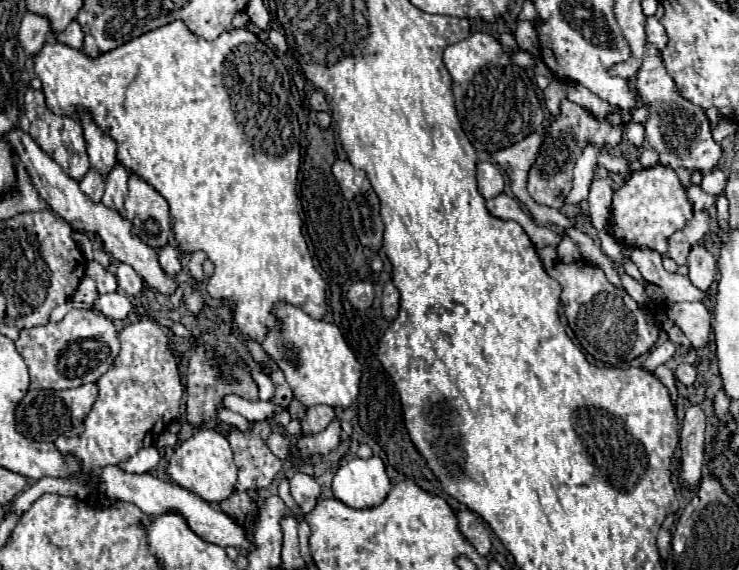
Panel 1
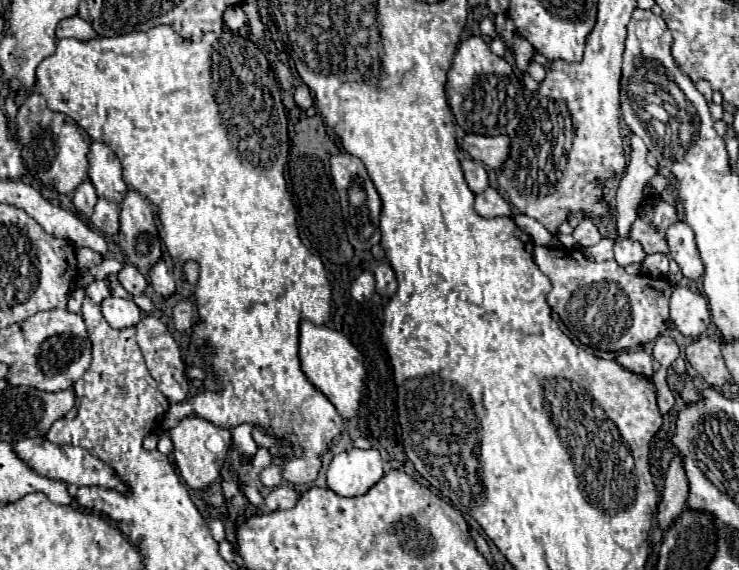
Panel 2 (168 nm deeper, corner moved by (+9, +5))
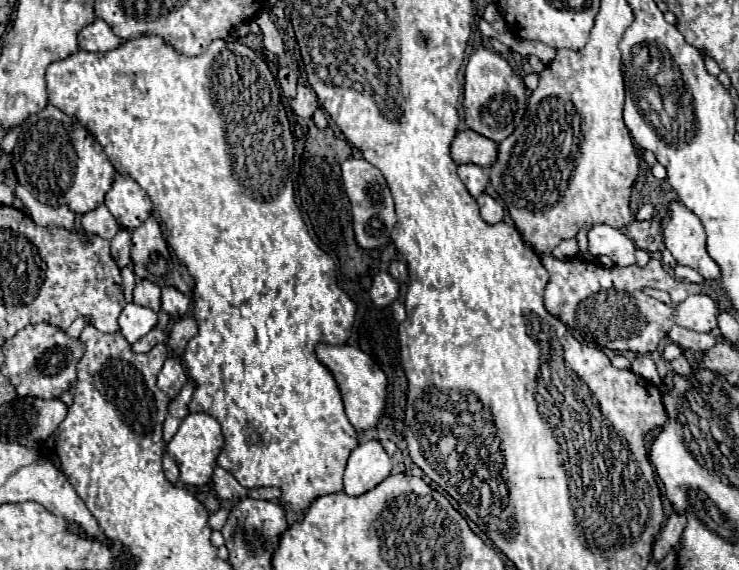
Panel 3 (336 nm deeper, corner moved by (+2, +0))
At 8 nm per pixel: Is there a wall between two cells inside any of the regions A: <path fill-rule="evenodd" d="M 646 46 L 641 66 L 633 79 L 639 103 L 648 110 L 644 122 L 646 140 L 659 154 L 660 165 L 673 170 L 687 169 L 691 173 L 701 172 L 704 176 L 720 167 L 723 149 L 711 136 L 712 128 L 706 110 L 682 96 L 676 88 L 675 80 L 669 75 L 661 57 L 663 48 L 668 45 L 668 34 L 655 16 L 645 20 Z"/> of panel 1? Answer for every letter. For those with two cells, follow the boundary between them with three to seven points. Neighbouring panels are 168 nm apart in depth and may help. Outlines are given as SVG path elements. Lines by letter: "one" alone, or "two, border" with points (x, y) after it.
A: one

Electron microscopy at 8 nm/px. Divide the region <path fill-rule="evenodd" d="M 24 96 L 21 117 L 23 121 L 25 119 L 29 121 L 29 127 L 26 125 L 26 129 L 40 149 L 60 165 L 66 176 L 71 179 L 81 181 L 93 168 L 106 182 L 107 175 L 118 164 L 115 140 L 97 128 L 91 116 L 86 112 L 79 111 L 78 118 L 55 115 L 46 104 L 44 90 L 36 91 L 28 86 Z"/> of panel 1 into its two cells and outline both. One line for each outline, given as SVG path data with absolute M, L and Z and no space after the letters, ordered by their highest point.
M28 86L24 95L22 119L29 121L26 129L29 135L37 142L40 149L47 153L55 163L61 166L66 176L75 181L81 181L91 170L89 156L87 154L87 142L84 136L83 126L78 118L55 115L46 104L44 90L32 89Z
M79 111L78 121L83 126L91 168L97 171L103 181L106 182L107 175L118 164L117 143L113 138L105 135L101 129L97 128L88 113Z

